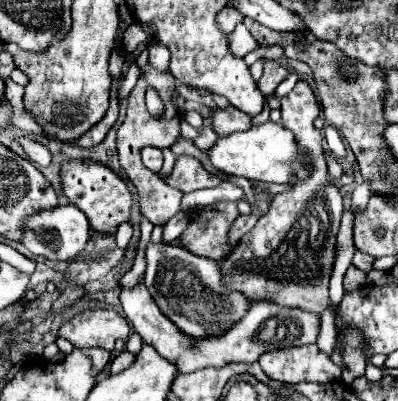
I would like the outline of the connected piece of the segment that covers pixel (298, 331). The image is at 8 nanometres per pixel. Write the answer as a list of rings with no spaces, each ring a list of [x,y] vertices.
[[[140,283],[136,289],[122,289],[120,301],[124,307],[126,319],[132,323],[132,327],[142,337],[142,341],[152,345],[170,363],[176,363],[178,373],[192,373],[192,371],[206,369],[206,367],[220,369],[230,363],[254,363],[260,359],[262,353],[268,353],[280,347],[314,343],[320,331],[320,315],[302,311],[302,309],[290,309],[290,307],[276,305],[270,301],[256,301],[248,309],[244,319],[240,319],[240,323],[232,325],[222,335],[214,335],[206,339],[192,339],[184,335],[168,317],[162,315],[162,311],[156,307],[144,283]]]

